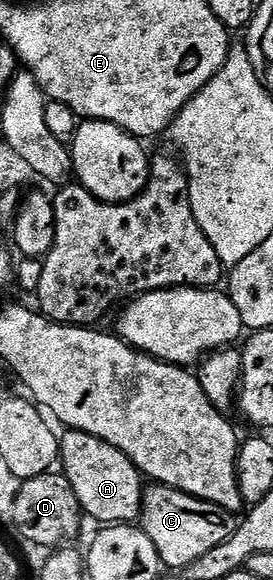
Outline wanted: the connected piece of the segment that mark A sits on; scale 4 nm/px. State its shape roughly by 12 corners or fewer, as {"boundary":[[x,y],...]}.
{"boundary":[[83,431],[60,439],[60,471],[98,525],[142,514],[144,476]]}

